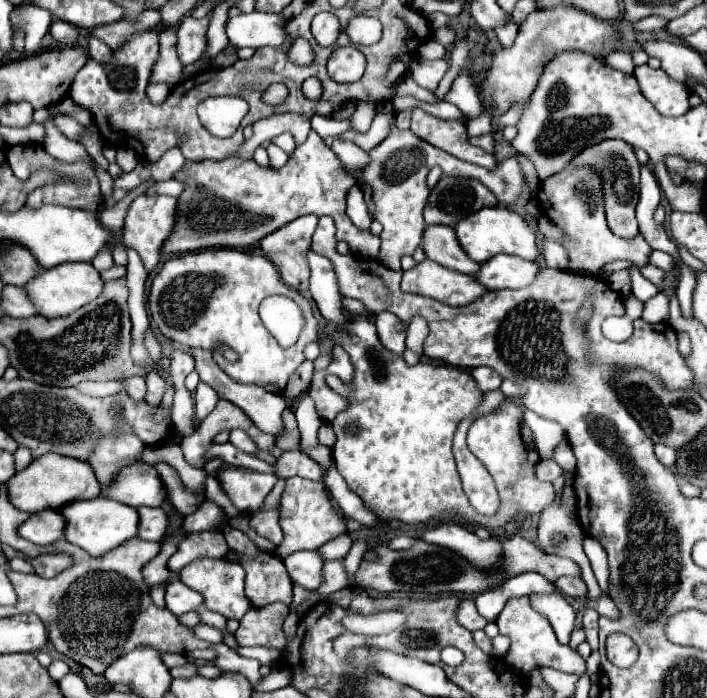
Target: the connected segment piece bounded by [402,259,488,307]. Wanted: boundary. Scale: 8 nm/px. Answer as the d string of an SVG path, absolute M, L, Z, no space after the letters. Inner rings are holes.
M430 259L418 263L418 267L404 271L402 273L402 291L404 293L414 293L414 295L424 295L424 297L432 297L438 299L446 305L470 305L470 301L480 299L488 289L482 287L472 275L466 273L458 273L458 271L450 271L448 267L442 267Z

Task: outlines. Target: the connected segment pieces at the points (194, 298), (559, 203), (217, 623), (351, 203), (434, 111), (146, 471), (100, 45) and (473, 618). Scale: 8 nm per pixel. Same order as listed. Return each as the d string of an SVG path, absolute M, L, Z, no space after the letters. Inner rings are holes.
M214 247L168 259L152 281L148 307L152 323L164 337L180 347L212 349L216 343L230 345L240 359L228 363L220 353L212 353L218 367L222 367L222 371L232 379L266 387L270 393L282 393L286 389L288 377L306 359L304 347L320 337L314 307L304 295L282 283L278 269L270 261L264 255L230 247ZM268 295L286 295L294 299L306 315L306 327L300 341L290 349L282 349L260 321L258 305Z
M590 165L582 167L568 167L550 179L540 183L538 189L538 205L540 211L552 219L564 233L570 237L566 243L566 251L570 255L570 271L586 273L586 271L600 271L606 263L616 259L632 261L636 267L644 267L652 255L652 247L646 243L642 233L634 239L616 237L610 227L606 225L604 213L604 193L602 193L602 179L598 171Z
M202 605L202 607L198 607L198 613L200 613L200 617L202 617L202 623L208 623L208 625L214 625L216 629L220 629L222 633L230 633L228 629L226 629L226 617L222 617L220 613L214 613L214 611L210 611L206 605Z
M354 185L348 193L348 217L358 229L368 229L372 223L372 217L368 213L368 207L364 203L364 195L360 185Z
M418 103L426 113L434 115L434 117L440 117L440 119L458 119L462 125L468 123L468 117L458 109L454 107L452 103L436 103L436 105L430 105L430 103Z
M134 463L132 467L124 467L118 477L110 483L110 485L104 485L102 487L102 495L104 497L112 497L120 503L126 503L130 507L160 507L164 501L166 501L166 487L158 475L158 471L148 465L148 463Z
M90 36L88 46L88 54L90 54L89 57L106 64L111 62L112 51L98 38Z
M464 599L458 607L458 621L460 625L464 625L468 631L476 631L476 629L484 629L484 625L488 623L478 611L472 599Z

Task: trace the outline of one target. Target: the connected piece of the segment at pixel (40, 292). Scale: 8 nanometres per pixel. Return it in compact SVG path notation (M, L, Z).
M62 263L52 269L44 269L40 275L36 275L28 285L26 291L34 305L40 309L40 315L44 317L62 317L70 315L76 309L84 307L86 303L94 301L102 293L104 281L100 273L92 267L92 263Z

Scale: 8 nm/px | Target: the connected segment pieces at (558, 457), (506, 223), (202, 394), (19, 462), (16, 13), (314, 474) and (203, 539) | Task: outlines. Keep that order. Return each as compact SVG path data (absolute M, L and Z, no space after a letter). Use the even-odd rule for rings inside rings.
M564 441L564 443L560 443L560 445L556 447L552 459L554 459L564 471L570 471L570 473L572 473L572 471L576 469L576 457L574 457L572 447L568 445L568 441Z
M498 205L498 207L490 207L490 209L480 209L478 213L462 219L456 227L454 227L464 251L478 263L484 263L488 259L492 259L498 253L508 253L508 255L520 255L524 259L534 261L538 257L538 245L536 245L536 231L528 225L528 221Z
M198 383L196 391L194 391L194 403L196 403L196 419L204 419L218 403L218 395L214 389L210 389L204 383Z
M20 447L16 453L14 453L14 461L16 461L16 471L22 471L30 465L32 461L32 455L30 455L30 449L26 447Z
M20 5L12 11L14 31L24 31L26 35L26 55L34 55L40 49L42 37L48 33L52 15L36 5Z
M300 449L284 451L276 461L276 477L288 479L292 475L298 475L298 477L304 477L304 479L310 479L310 481L320 481L322 469L318 467L316 461L312 461Z
M202 531L190 533L178 544L178 549L168 559L168 569L178 573L182 567L200 557L224 557L228 545L220 531Z

